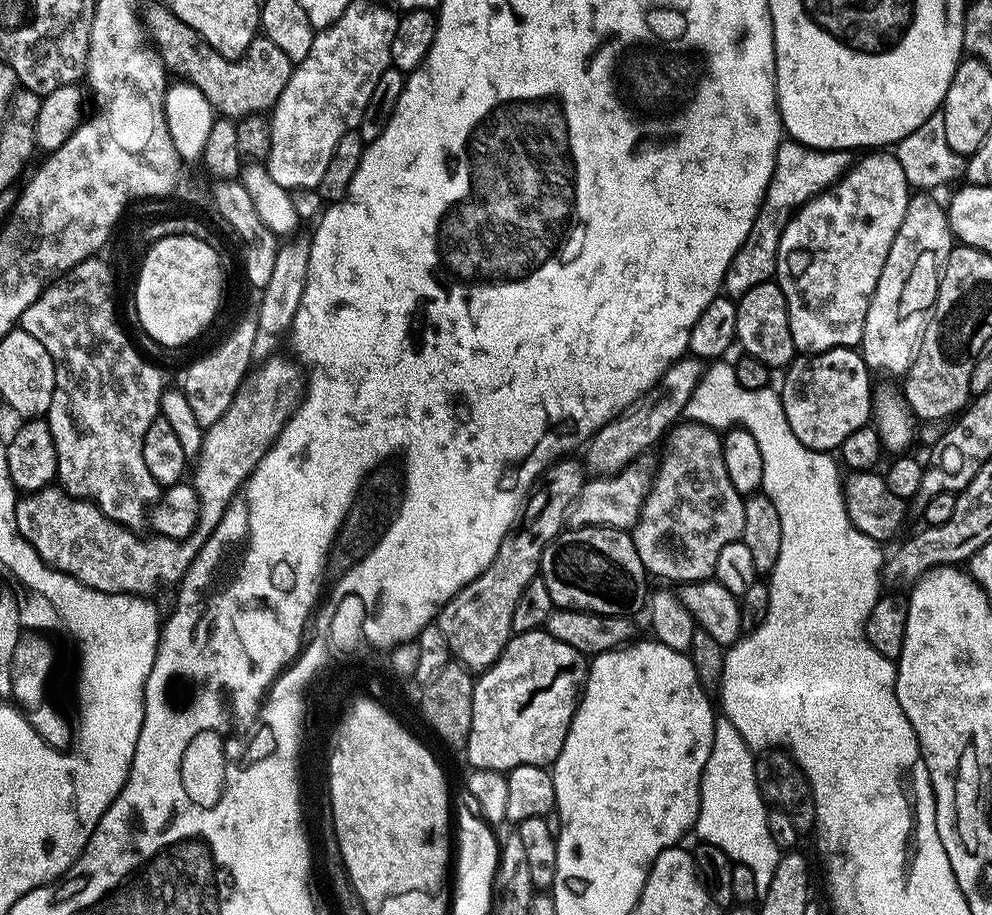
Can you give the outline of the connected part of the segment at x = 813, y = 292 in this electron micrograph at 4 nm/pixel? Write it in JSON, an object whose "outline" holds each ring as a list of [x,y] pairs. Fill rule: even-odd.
{"outline":[[[872,150],[863,156],[866,157],[859,159],[835,187],[797,210],[778,242],[774,279],[782,294],[786,294],[790,334],[800,354],[859,345],[866,326],[866,310],[870,310],[878,278],[882,278],[882,266],[886,266],[886,254],[890,254],[894,234],[898,234],[898,226],[902,226],[902,218],[906,218],[910,187],[898,158],[888,150]]]}

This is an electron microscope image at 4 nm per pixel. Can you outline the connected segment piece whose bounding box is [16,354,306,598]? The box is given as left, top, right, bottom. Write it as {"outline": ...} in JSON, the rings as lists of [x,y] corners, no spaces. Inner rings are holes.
{"outline":[[[273,354],[263,361],[256,377],[251,377],[246,390],[237,392],[232,400],[232,405],[209,426],[204,434],[202,450],[197,457],[194,468],[196,474],[190,478],[190,483],[196,489],[198,502],[200,503],[200,523],[185,540],[171,540],[165,536],[156,536],[152,540],[139,540],[133,529],[125,528],[123,524],[116,524],[110,518],[106,518],[91,501],[71,498],[59,487],[49,486],[40,492],[23,495],[16,502],[16,525],[20,536],[33,547],[33,550],[51,567],[60,572],[75,577],[85,588],[93,588],[99,592],[121,592],[127,596],[151,597],[151,592],[159,588],[168,588],[179,585],[188,567],[194,562],[196,555],[202,550],[202,546],[210,538],[210,534],[220,524],[220,519],[228,505],[236,499],[248,481],[252,471],[258,466],[260,459],[270,451],[272,444],[280,436],[280,431],[288,425],[292,413],[300,406],[301,400],[306,395],[306,372],[303,367],[291,355],[280,356]]]}

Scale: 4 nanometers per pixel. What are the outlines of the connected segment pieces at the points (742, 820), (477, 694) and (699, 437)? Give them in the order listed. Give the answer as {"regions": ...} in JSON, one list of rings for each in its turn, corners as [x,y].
{"regions":[[[[723,718],[717,719],[714,726],[714,742],[710,746],[710,758],[706,758],[706,766],[700,779],[700,809],[694,832],[695,835],[700,835],[699,839],[703,843],[718,846],[718,850],[725,852],[733,864],[750,866],[750,870],[754,870],[754,882],[758,882],[761,894],[770,886],[770,878],[774,878],[774,870],[782,855],[782,849],[774,842],[774,838],[770,838],[769,811],[769,805],[760,793],[756,781],[756,756],[753,749],[749,748],[746,738],[738,734],[734,722]]],[[[547,630],[517,632],[509,640],[502,654],[489,668],[479,673],[474,686],[472,721],[466,745],[472,768],[489,768],[508,773],[514,766],[551,766],[555,764],[566,734],[572,725],[577,703],[586,679],[586,657],[574,646],[558,642]]],[[[680,422],[667,433],[668,453],[659,461],[652,488],[641,508],[640,520],[631,529],[634,550],[642,558],[642,566],[653,577],[679,582],[699,582],[715,577],[718,554],[730,542],[744,535],[745,497],[734,490],[730,474],[726,474],[726,462],[722,462],[722,436],[717,429],[706,424]]]]}

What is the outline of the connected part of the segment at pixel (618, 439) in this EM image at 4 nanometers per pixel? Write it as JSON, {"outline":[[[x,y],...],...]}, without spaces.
{"outline":[[[691,354],[677,360],[661,376],[655,388],[651,388],[621,416],[614,417],[609,424],[602,426],[592,435],[583,449],[584,456],[582,455],[587,471],[598,476],[610,476],[627,467],[632,460],[645,455],[651,444],[656,444],[659,440],[661,443],[669,429],[684,416],[686,402],[690,402],[690,394],[694,394],[705,369],[705,361]]]}

